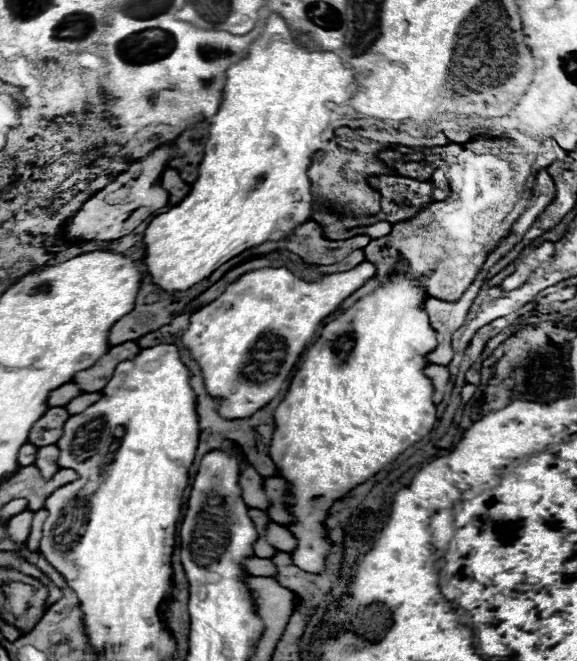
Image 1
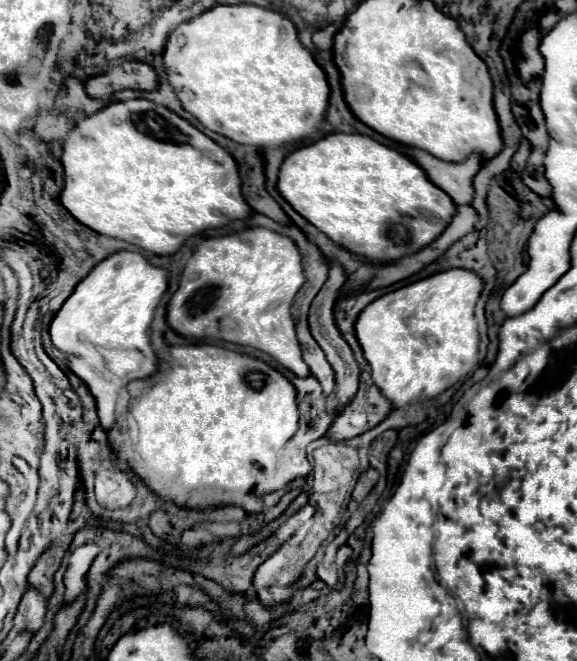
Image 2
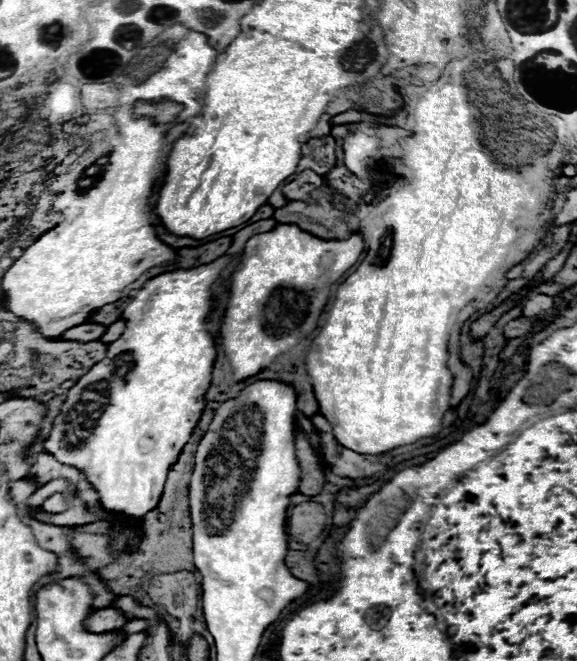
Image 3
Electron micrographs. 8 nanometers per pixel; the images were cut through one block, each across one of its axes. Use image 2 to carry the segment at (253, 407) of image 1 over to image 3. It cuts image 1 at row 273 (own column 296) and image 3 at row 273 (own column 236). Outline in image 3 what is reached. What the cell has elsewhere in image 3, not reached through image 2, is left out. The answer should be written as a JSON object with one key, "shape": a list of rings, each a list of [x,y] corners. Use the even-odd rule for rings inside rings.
{"shape":[[[278,224],[272,232],[256,234],[246,242],[240,264],[230,278],[228,304],[220,326],[222,348],[234,368],[234,380],[246,380],[270,368],[270,364],[280,354],[290,352],[296,344],[300,344],[300,340],[306,340],[316,330],[318,316],[322,314],[330,296],[330,286],[338,282],[338,278],[358,262],[362,250],[364,240],[358,234],[350,236],[348,240],[322,240],[300,230],[294,224]],[[278,292],[294,292],[296,296],[284,298],[284,294],[278,296]]]}

